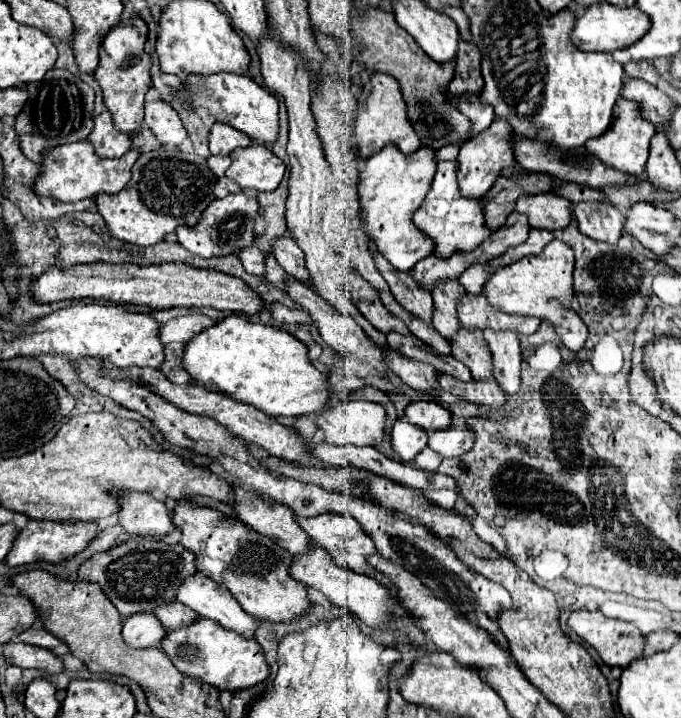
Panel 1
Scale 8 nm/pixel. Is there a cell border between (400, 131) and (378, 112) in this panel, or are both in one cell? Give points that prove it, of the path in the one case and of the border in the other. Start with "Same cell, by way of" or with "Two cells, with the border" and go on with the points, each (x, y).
Same cell, by way of (390, 122)

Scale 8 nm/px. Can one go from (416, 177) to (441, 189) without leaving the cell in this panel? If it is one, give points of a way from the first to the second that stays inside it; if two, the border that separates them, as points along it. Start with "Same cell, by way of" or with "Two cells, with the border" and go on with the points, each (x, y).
Two cells, with the border (432, 255), (434, 249), (433, 241), (414, 226), (412, 216), (420, 208), (426, 194), (430, 191), (437, 170), (437, 163)

